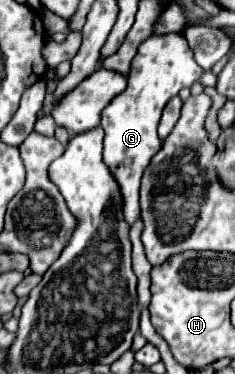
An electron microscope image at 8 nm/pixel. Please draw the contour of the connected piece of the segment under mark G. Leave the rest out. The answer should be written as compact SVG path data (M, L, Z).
M182 33L151 35L139 45L125 91L113 97L101 113L101 127L105 129L103 161L121 189L123 219L127 225L133 225L139 219L141 173L147 167L147 161L161 147L161 139L157 135L161 111L171 97L175 97L183 87L191 87L201 75L203 69L193 59L193 51Z

